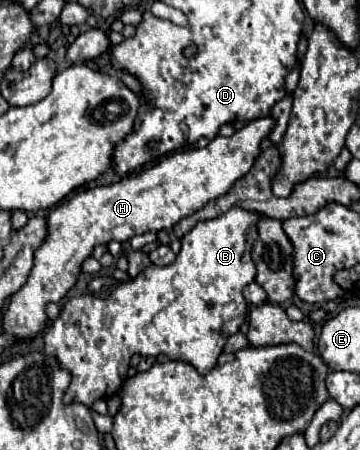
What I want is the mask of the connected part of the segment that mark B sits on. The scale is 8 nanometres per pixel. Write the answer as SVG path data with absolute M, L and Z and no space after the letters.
M231 208L215 220L197 222L195 228L181 238L181 252L173 264L145 268L137 278L121 282L107 298L95 298L93 294L69 298L63 306L61 316L49 326L43 338L45 354L57 358L57 364L63 370L71 372L71 384L65 392L63 402L81 402L91 408L95 400L115 396L127 378L127 368L133 354L167 354L171 360L189 362L199 374L207 374L217 364L227 338L239 332L239 326L247 316L243 288L257 276L251 248L257 240L257 222L261 218L263 216L257 212Z

